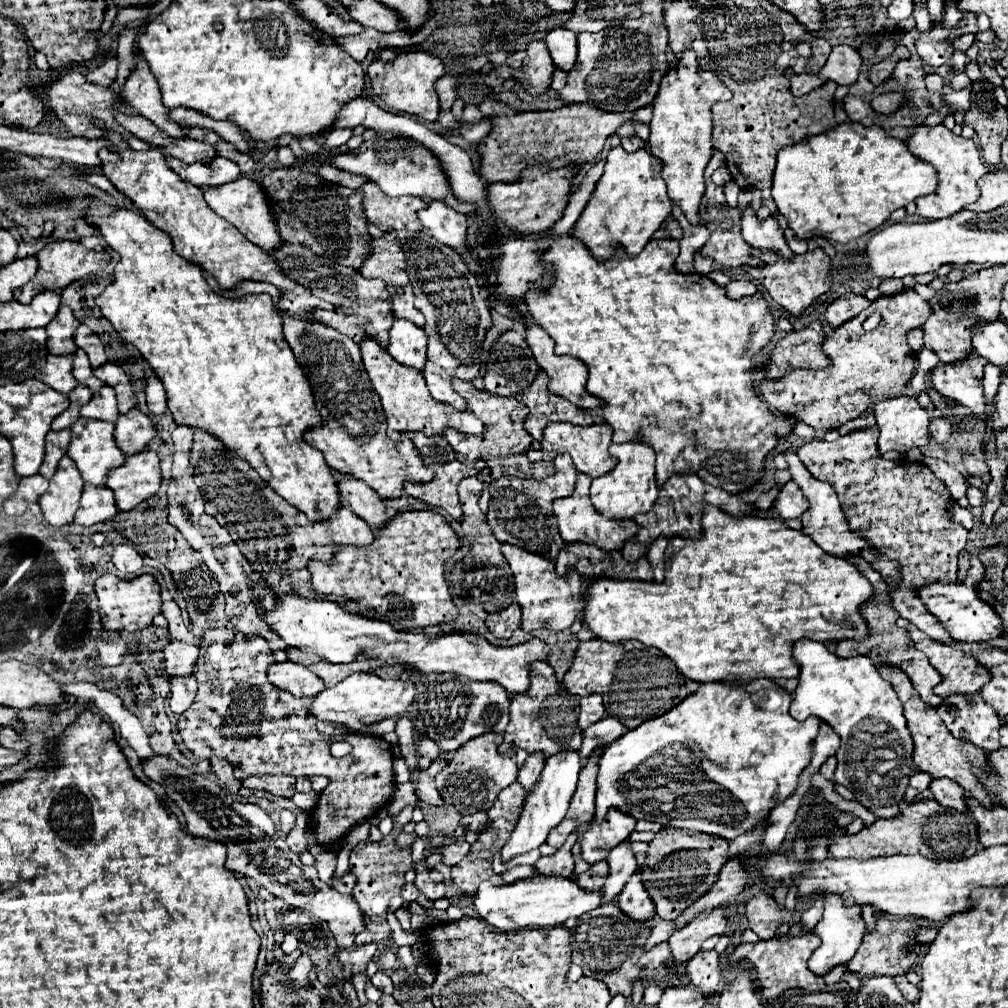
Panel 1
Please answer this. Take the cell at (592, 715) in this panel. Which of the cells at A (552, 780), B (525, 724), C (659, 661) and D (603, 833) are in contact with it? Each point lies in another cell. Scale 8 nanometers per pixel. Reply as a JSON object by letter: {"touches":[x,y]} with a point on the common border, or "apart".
{"A":"apart","B":{"touches":[578,715]},"C":{"touches":[601,697]},"D":"apart"}

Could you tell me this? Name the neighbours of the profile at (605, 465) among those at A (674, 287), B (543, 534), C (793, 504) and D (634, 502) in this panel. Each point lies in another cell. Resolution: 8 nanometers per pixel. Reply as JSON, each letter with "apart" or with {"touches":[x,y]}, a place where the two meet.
{"A":{"touches":[612,430]},"B":{"touches":[571,459]},"C":"apart","D":{"touches":[614,465]}}

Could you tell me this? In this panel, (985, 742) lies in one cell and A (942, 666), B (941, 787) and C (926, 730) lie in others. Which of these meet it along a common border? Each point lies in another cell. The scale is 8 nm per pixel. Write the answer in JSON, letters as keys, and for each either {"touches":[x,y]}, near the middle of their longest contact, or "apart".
{"A":{"touches":[961,694]},"B":"apart","C":{"touches":[958,737]}}

